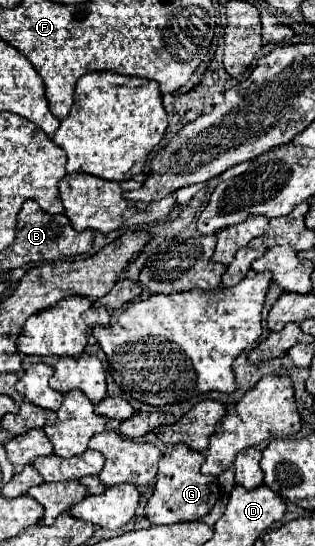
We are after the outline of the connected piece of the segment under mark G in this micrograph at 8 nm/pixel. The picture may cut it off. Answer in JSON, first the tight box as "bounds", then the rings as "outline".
{"bounds":[146,443,220,525],"outline":[[[184,443],[174,445],[168,453],[162,455],[162,459],[158,463],[156,487],[154,487],[154,493],[148,501],[148,505],[146,505],[146,519],[150,519],[152,525],[198,521],[214,507],[214,503],[220,497],[218,477],[202,475],[200,473],[202,463],[204,463],[204,455],[198,451],[192,451]]]}

